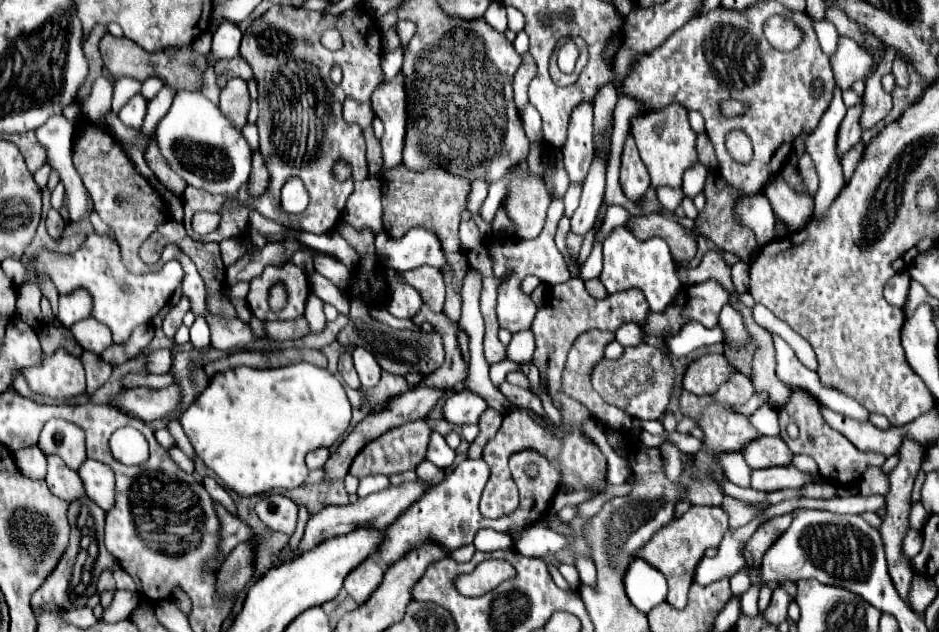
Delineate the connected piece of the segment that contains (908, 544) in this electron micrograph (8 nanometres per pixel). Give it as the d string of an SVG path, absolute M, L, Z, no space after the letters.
M911 530L911 532L907 534L907 538L905 538L903 554L909 556L909 558L913 558L913 556L921 550L921 546L923 546L923 536L921 536L921 532L919 532L919 530Z

